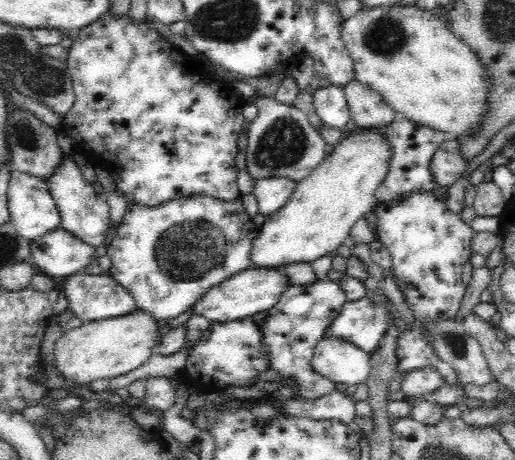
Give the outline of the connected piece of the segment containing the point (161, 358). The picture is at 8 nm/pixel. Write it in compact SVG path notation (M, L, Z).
M184 343L178 352L168 356L154 352L142 366L136 367L128 372L128 374L111 378L109 390L113 391L116 388L124 388L130 382L134 382L134 380L146 380L150 377L169 377L175 379L178 370L184 368L188 352L191 348L192 346L186 346Z

